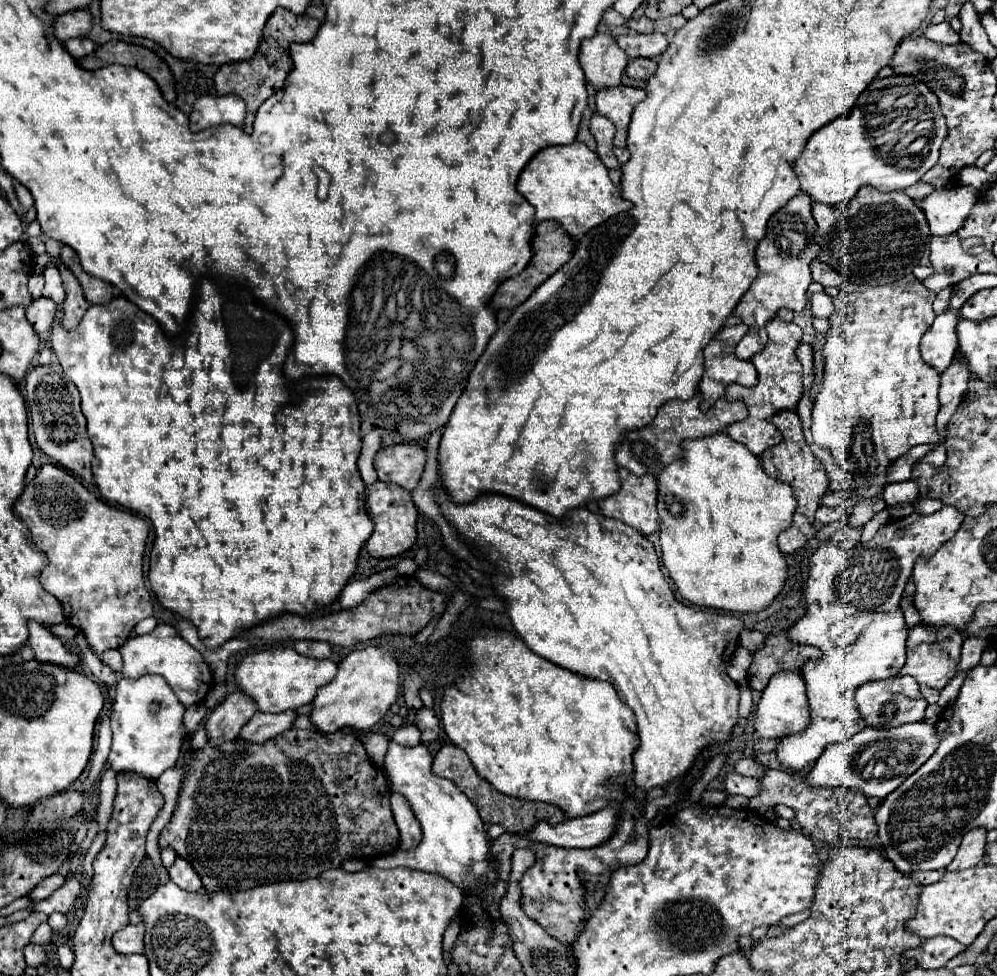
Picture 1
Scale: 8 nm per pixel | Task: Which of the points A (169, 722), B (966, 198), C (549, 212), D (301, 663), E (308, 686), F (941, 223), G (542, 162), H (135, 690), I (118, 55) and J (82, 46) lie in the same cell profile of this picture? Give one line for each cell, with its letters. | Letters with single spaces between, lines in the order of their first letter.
A H
B F
C G
D E
I
J

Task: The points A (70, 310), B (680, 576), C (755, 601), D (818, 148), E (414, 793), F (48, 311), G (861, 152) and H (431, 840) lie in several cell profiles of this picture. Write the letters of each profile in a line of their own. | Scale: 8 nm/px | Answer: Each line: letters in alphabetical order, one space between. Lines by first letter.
A
B C
D G
E H
F

